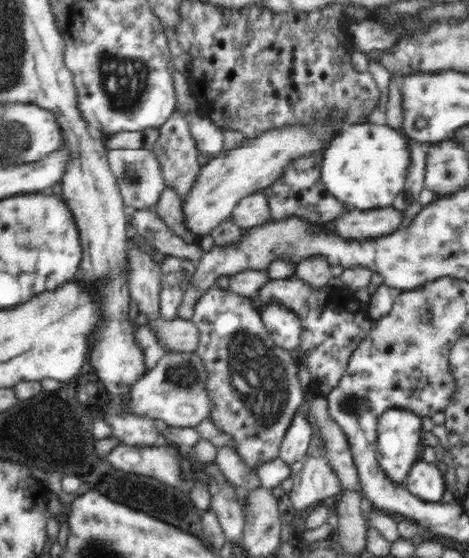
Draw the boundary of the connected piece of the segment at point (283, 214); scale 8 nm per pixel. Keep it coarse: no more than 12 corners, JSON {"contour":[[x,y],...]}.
{"contour":[[323,155],[264,190],[273,221],[309,225],[347,210],[320,180]]}

